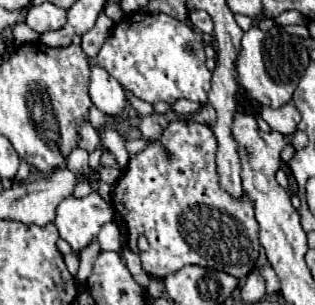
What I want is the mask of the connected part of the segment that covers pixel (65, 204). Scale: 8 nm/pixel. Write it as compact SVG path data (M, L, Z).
M91 191L85 199L63 199L57 207L55 225L61 239L79 253L97 239L99 229L109 221L113 221L111 205L99 195L99 191Z

